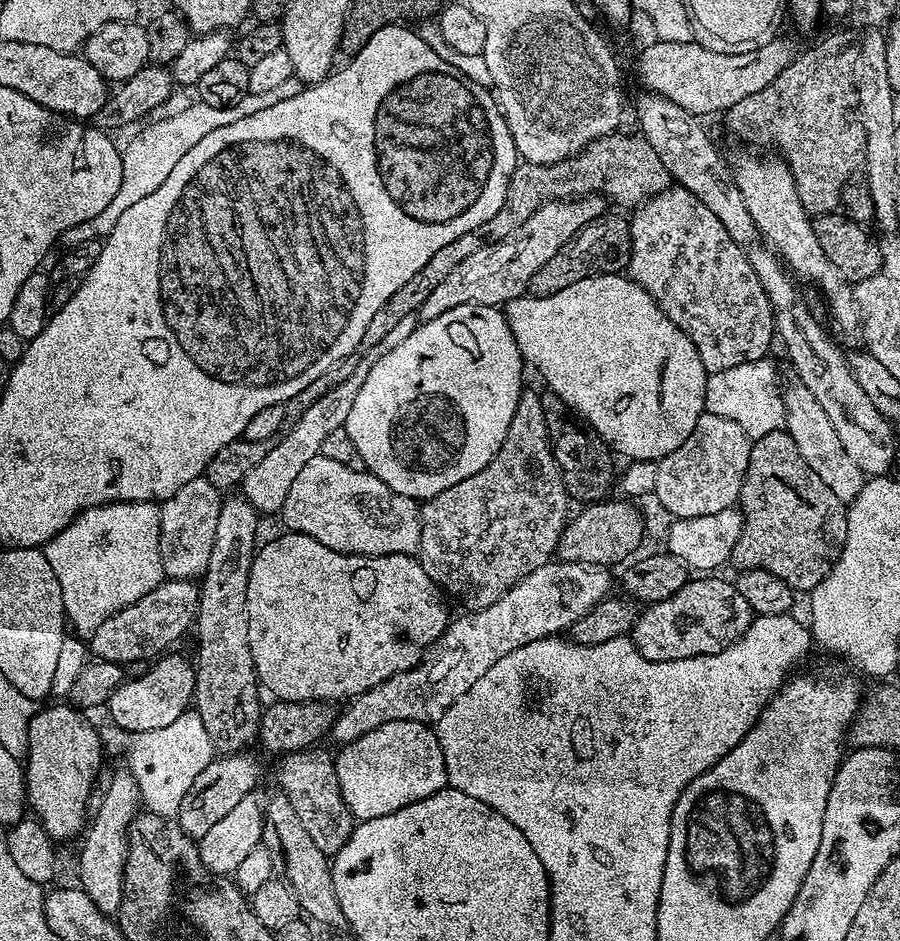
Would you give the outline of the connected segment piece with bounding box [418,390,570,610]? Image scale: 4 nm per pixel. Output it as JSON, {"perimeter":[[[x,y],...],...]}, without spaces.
{"perimeter":[[[521,391],[510,430],[506,430],[506,438],[492,461],[478,470],[478,474],[462,478],[462,482],[454,482],[454,486],[446,486],[442,494],[434,494],[420,504],[422,538],[418,559],[422,570],[430,574],[437,588],[449,597],[452,595],[454,599],[461,600],[468,610],[498,602],[510,586],[526,578],[526,574],[538,570],[538,566],[549,563],[557,555],[560,535],[570,519],[570,497],[550,446],[541,393],[528,391]]]}

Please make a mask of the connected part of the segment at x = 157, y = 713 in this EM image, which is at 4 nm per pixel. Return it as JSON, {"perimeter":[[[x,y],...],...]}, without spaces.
{"perimeter":[[[164,654],[155,662],[149,663],[141,676],[125,679],[124,683],[110,694],[106,711],[113,725],[127,732],[149,732],[170,726],[182,714],[189,711],[193,703],[192,695],[196,685],[196,669],[193,661],[184,656]]]}

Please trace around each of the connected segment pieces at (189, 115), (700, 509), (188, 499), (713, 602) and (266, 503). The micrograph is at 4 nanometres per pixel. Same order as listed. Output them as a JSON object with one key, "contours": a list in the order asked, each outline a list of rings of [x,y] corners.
{"contours":[[[[293,74],[290,78],[286,78],[286,82],[280,83],[267,94],[249,92],[246,98],[242,98],[242,102],[234,102],[234,106],[210,106],[193,102],[173,116],[164,116],[161,120],[153,119],[151,121],[153,124],[149,128],[142,129],[128,145],[123,145],[122,186],[118,186],[118,194],[114,194],[110,206],[106,206],[106,210],[102,210],[102,214],[98,214],[98,218],[92,220],[97,237],[109,236],[118,218],[122,218],[122,214],[126,214],[130,206],[136,205],[140,199],[146,198],[149,194],[154,194],[154,190],[158,190],[158,186],[166,182],[170,170],[174,170],[174,165],[182,159],[182,154],[186,154],[190,146],[202,142],[206,134],[211,134],[221,126],[230,126],[230,122],[238,122],[238,118],[246,118],[246,114],[258,114],[258,110],[266,110],[266,106],[278,106],[278,102],[294,98],[294,94],[301,92],[304,87],[305,84]]],[[[705,411],[698,418],[694,430],[690,430],[690,438],[686,438],[686,442],[682,442],[682,446],[678,446],[674,454],[666,454],[666,458],[662,458],[656,464],[658,482],[654,493],[655,499],[660,499],[660,504],[669,512],[669,517],[678,520],[702,518],[706,514],[718,514],[718,510],[733,507],[740,499],[751,449],[752,440],[737,422]]],[[[206,478],[186,482],[178,494],[163,501],[160,510],[160,557],[165,577],[170,580],[191,580],[203,577],[210,550],[214,550],[214,534],[222,503],[221,489]]],[[[712,574],[707,578],[689,579],[688,583],[682,586],[682,590],[678,590],[678,594],[674,594],[662,602],[647,605],[639,613],[636,624],[631,630],[630,639],[632,645],[642,654],[642,658],[654,662],[674,662],[682,658],[718,654],[722,650],[734,646],[734,642],[738,642],[746,634],[753,619],[754,613],[750,602],[746,602],[746,598],[742,598],[742,594],[738,594],[735,583],[731,579],[723,580],[720,574]]],[[[365,347],[364,356],[355,357],[356,365],[337,382],[336,385],[329,387],[318,397],[313,404],[298,418],[296,424],[291,425],[277,439],[274,450],[246,474],[242,485],[242,495],[248,500],[257,513],[264,512],[279,513],[280,507],[286,502],[286,493],[290,490],[294,478],[302,471],[302,466],[310,462],[310,458],[320,455],[322,442],[333,433],[334,430],[344,427],[346,414],[350,414],[350,406],[354,406],[354,398],[358,395],[358,390],[362,390],[362,382],[366,382],[366,374],[370,374],[370,366],[374,366],[378,355],[377,349]]]]}

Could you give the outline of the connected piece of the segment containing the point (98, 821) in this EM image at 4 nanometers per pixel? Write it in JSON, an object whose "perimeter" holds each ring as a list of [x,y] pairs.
{"perimeter":[[[120,770],[112,776],[104,797],[100,800],[100,809],[95,809],[86,831],[83,833],[84,845],[80,848],[79,887],[106,914],[116,914],[124,900],[124,867],[128,853],[128,827],[142,808],[138,782],[126,770]]]}

